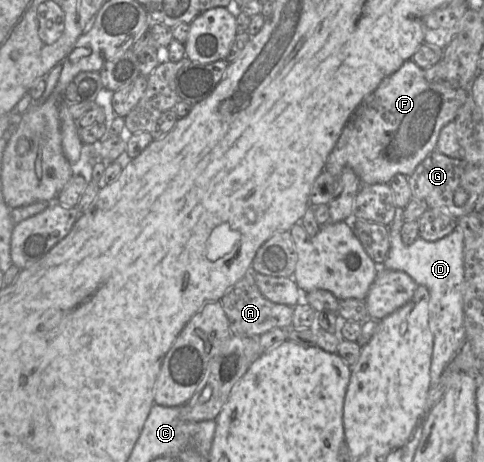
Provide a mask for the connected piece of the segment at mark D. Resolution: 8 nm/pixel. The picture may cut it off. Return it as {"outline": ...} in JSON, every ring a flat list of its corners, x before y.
{"outline":[[397,207,393,221,388,225,390,249,383,265,379,266,384,266,388,270,403,271,429,291,429,326,434,336,430,367,430,388,432,388,437,386,441,374,466,340,463,310,464,234,457,224,457,227,442,239,429,242,418,236,411,245,405,245,401,238,401,229,405,222,402,210]]}

